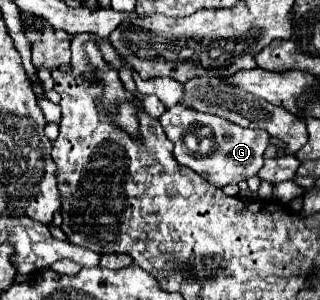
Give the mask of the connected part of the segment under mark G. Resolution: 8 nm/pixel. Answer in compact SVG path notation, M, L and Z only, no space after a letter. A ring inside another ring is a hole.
M176 105L164 111L160 125L166 137L174 143L174 157L180 165L190 167L216 187L238 183L256 175L264 165L264 151L270 145L270 135L262 129L244 129L224 117L200 113L186 105Z

